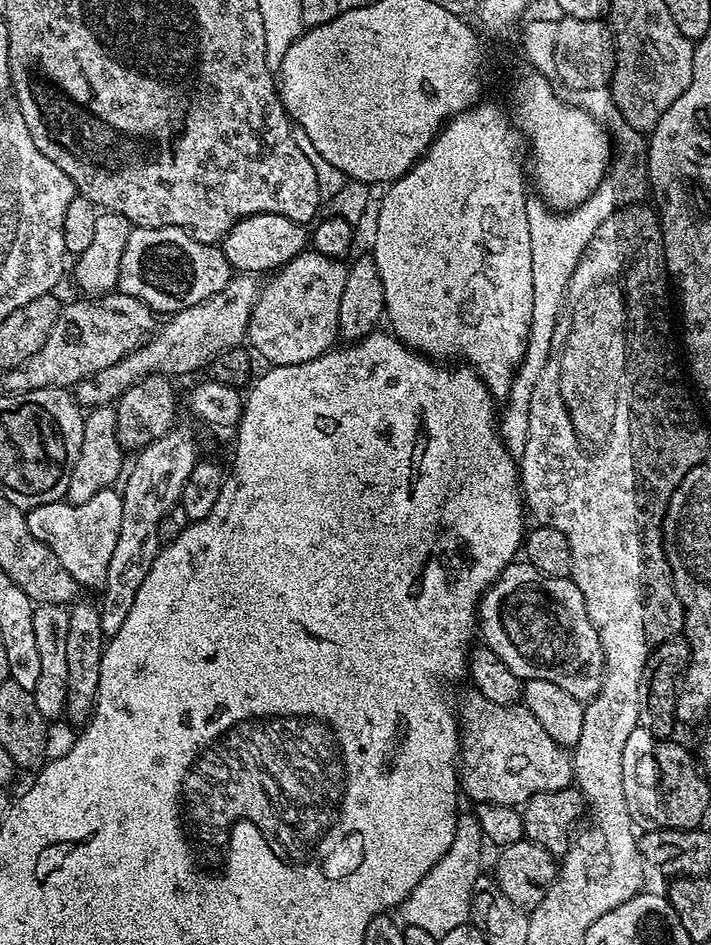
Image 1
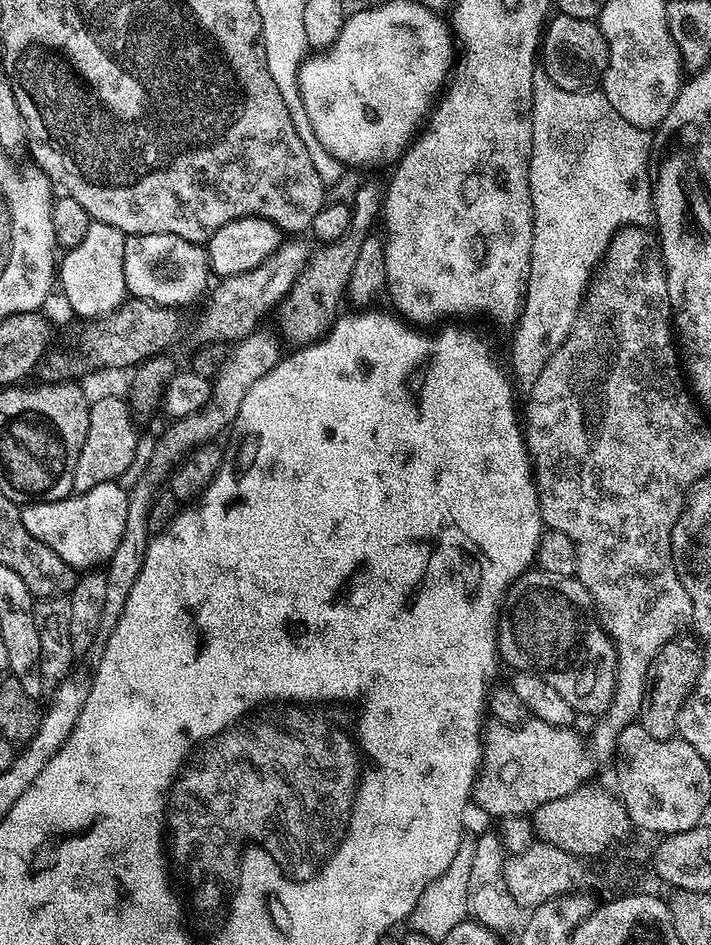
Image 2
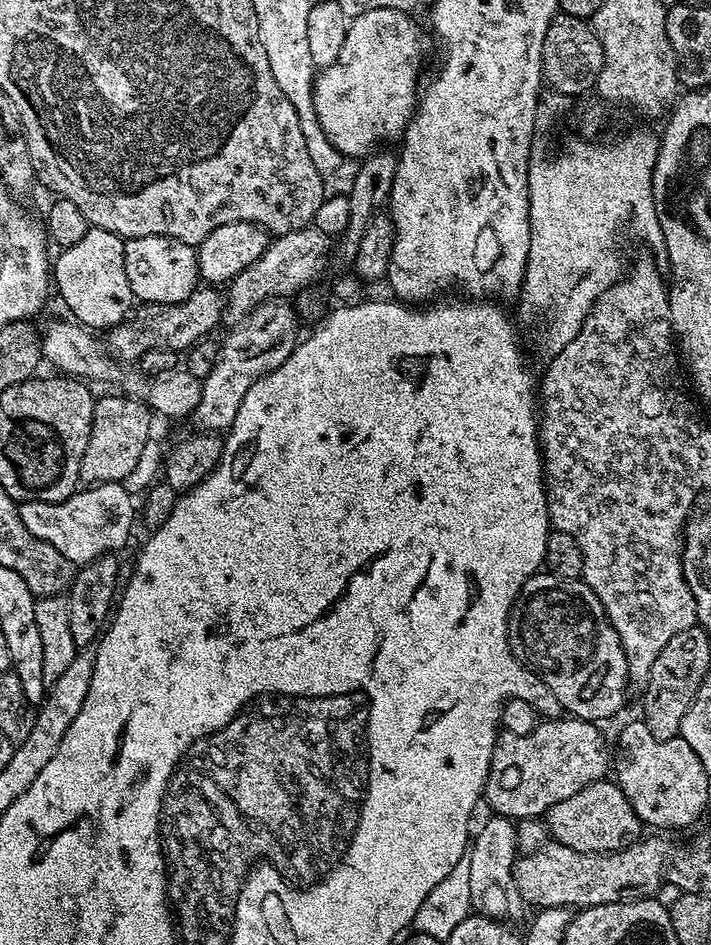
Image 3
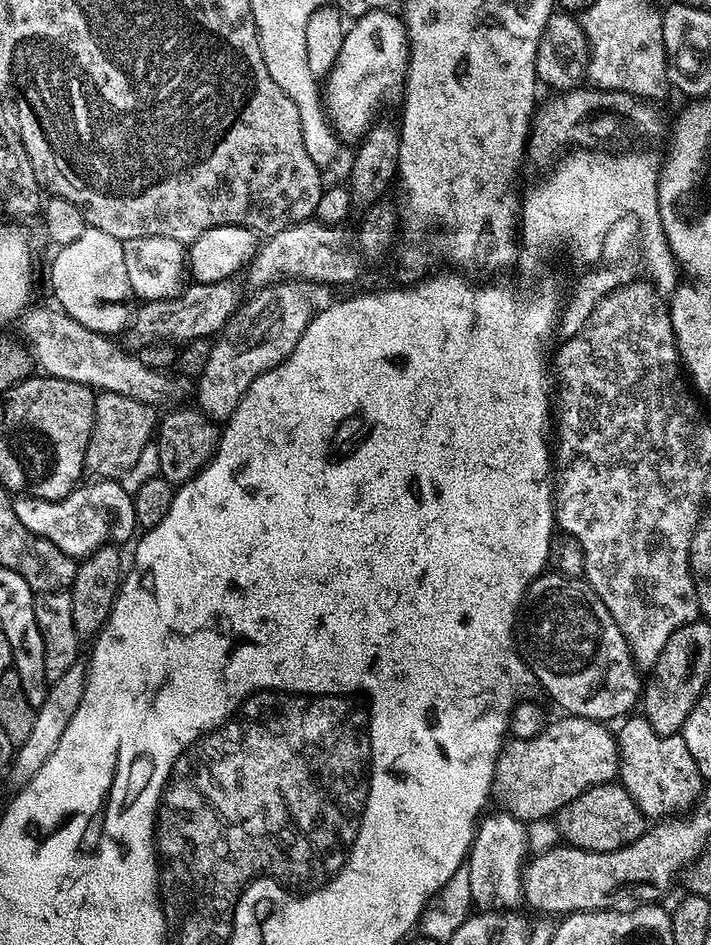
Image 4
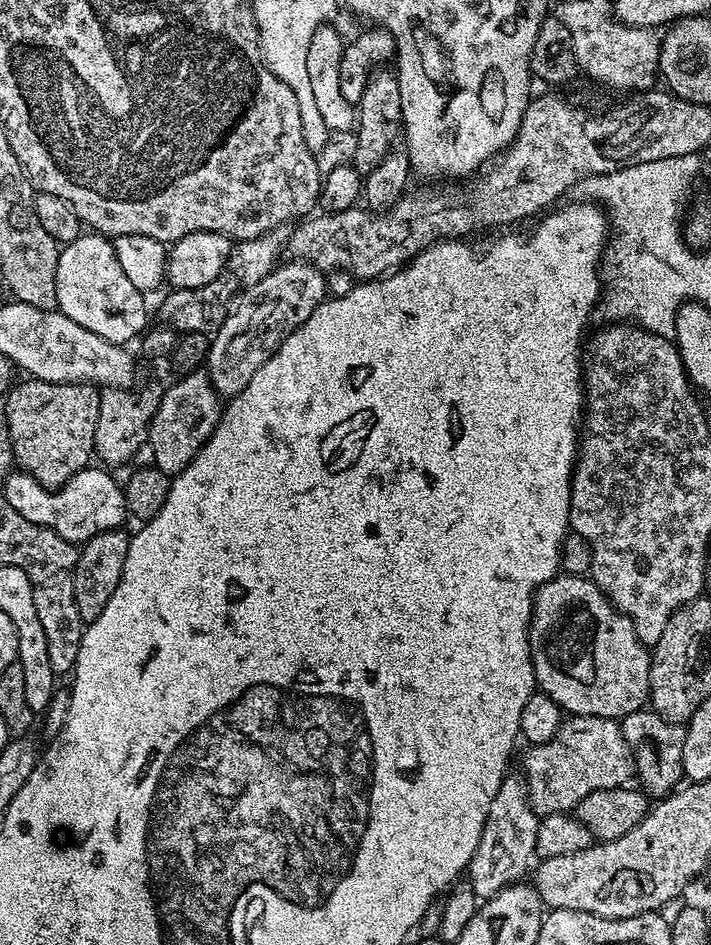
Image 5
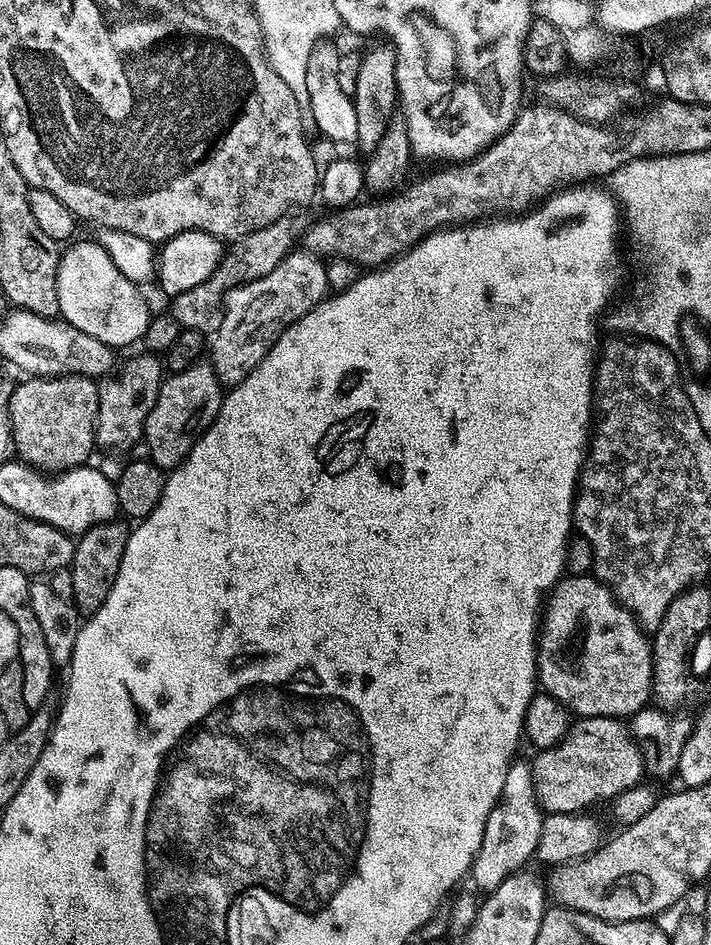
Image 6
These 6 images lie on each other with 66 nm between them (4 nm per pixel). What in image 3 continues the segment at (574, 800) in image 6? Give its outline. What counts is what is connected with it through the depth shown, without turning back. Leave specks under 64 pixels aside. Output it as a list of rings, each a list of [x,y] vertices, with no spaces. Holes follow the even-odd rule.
[[[564,718],[568,720],[548,720],[545,722],[537,723],[534,730],[530,730],[530,734],[509,734],[506,731],[499,733],[496,749],[492,752],[492,761],[490,762],[490,770],[488,771],[488,777],[484,783],[484,795],[483,799],[488,800],[488,804],[492,807],[491,811],[498,816],[506,816],[513,821],[521,822],[520,820],[528,820],[531,816],[543,817],[545,814],[553,808],[558,802],[562,802],[566,798],[570,798],[574,794],[578,794],[578,790],[582,790],[587,784],[592,784],[596,780],[603,780],[609,775],[610,772],[610,748],[604,745],[604,736],[599,732],[597,725],[590,720],[577,720],[575,718]]]

